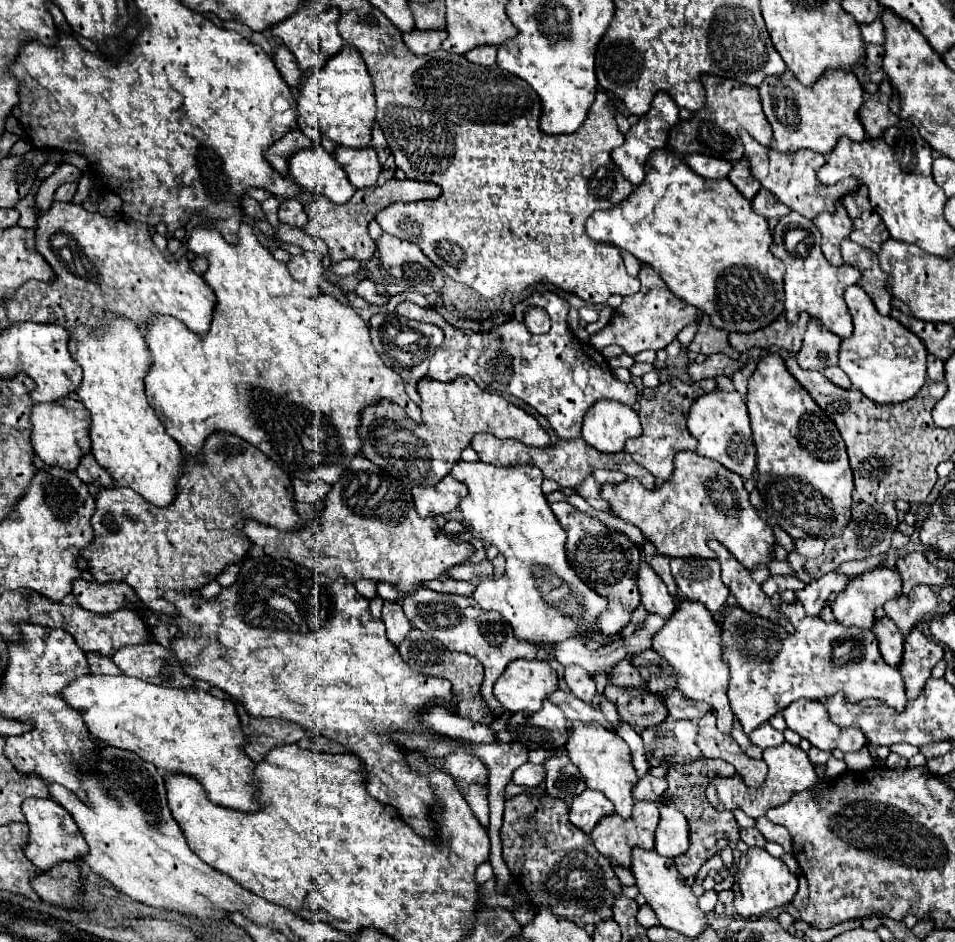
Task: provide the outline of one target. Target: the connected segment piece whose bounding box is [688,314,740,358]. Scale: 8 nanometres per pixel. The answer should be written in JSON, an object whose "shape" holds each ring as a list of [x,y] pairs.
{"shape":[[[706,314],[700,316],[700,326],[694,336],[694,340],[688,344],[690,352],[698,354],[726,354],[730,358],[740,358],[740,352],[734,352],[734,348],[728,344],[728,332],[718,330],[710,324],[710,318]]]}

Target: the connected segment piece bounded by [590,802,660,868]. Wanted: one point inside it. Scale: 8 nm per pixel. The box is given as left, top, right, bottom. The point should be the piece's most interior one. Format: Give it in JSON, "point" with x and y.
{"point":[613,837]}

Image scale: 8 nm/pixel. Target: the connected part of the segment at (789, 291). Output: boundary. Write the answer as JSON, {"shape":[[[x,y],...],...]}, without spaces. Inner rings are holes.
{"shape":[[[796,212],[782,218],[780,226],[776,228],[774,234],[778,234],[780,238],[784,238],[786,230],[794,230],[794,228],[802,228],[806,232],[804,240],[796,246],[796,250],[788,252],[782,260],[786,264],[786,278],[784,278],[784,290],[786,290],[786,300],[784,300],[784,316],[790,324],[796,322],[796,318],[802,312],[808,312],[812,318],[820,320],[830,332],[834,332],[840,338],[848,338],[852,334],[852,318],[848,312],[848,306],[844,304],[844,290],[850,284],[858,284],[858,280],[862,278],[862,274],[854,268],[854,266],[840,266],[834,268],[826,262],[826,258],[822,256],[822,250],[818,246],[818,230],[814,228],[814,224],[806,218],[802,218],[802,226],[798,226],[796,220]]]}

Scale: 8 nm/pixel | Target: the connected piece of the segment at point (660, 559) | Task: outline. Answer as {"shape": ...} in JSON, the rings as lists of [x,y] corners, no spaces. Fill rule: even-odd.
{"shape":[[[650,544],[650,548],[644,546],[644,560],[654,568],[654,572],[656,572],[656,574],[662,578],[662,582],[666,584],[668,592],[676,598],[676,596],[678,596],[678,588],[676,588],[676,582],[674,582],[674,578],[672,578],[672,574],[670,574],[670,558],[666,558],[666,556],[660,554],[660,552],[656,552],[654,546]]]}

